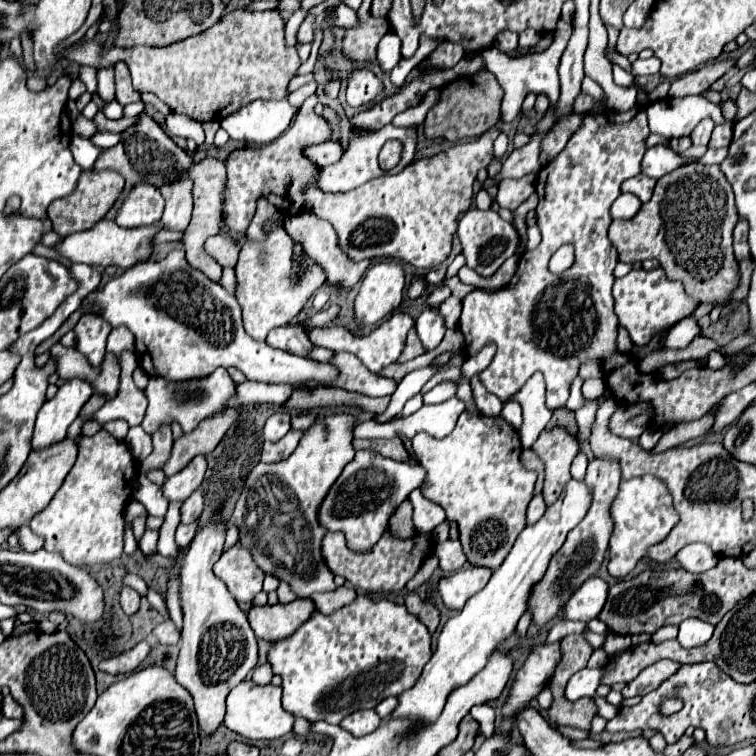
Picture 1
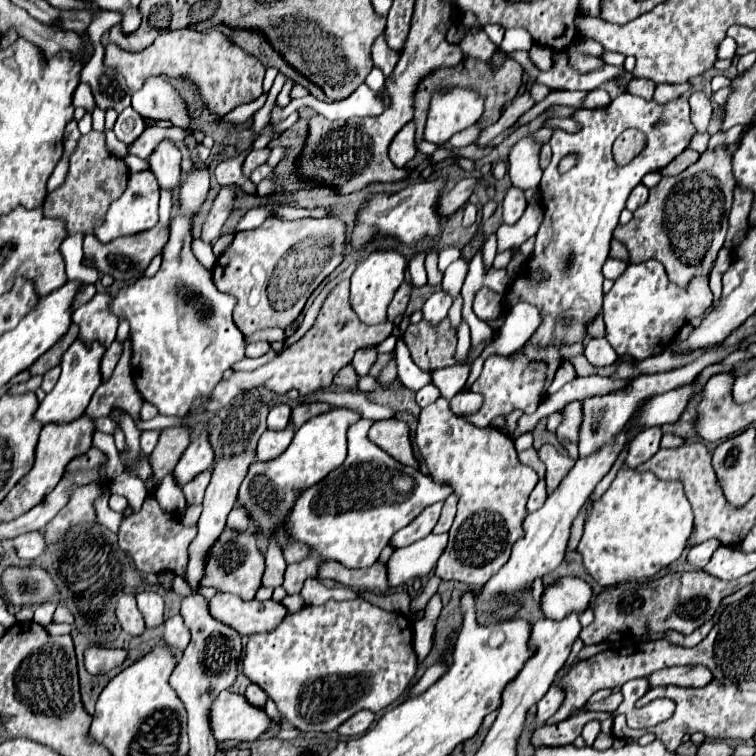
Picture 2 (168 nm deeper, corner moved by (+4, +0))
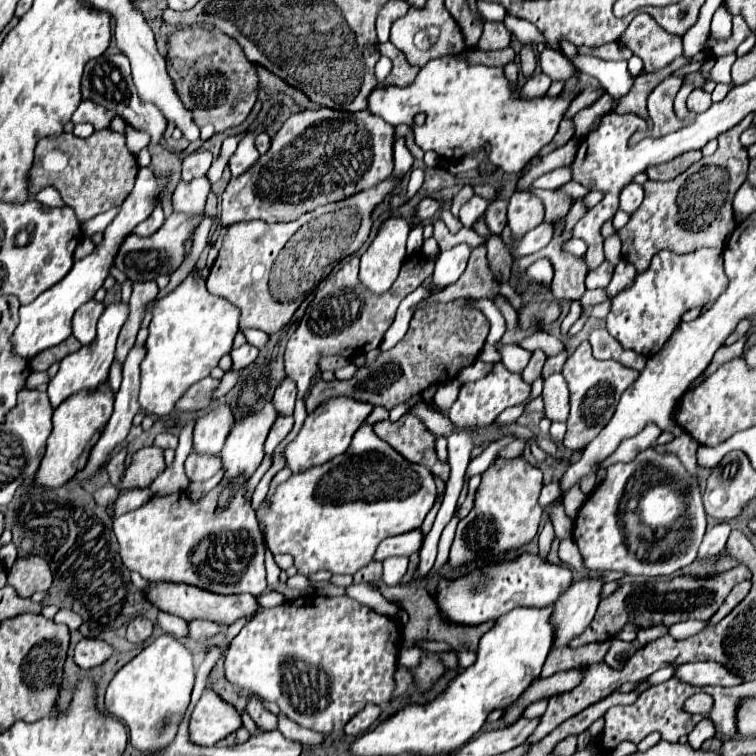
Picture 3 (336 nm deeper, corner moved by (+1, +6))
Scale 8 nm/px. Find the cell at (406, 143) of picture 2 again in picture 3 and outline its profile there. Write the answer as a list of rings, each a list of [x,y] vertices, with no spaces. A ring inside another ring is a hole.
[[[398,140],[394,144],[394,170],[380,184],[346,198],[344,202],[316,208],[294,222],[266,224],[254,220],[228,226],[220,254],[208,276],[208,290],[226,298],[240,310],[242,330],[258,328],[266,334],[282,330],[302,300],[332,272],[332,268],[366,242],[374,208],[402,182],[412,164],[414,156],[404,146],[404,140]]]

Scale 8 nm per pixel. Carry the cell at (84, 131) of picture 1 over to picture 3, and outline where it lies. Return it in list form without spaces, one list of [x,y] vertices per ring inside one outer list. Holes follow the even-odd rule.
[[[98,130],[102,138],[92,142],[90,138],[76,138],[74,134],[46,136],[36,144],[32,174],[30,174],[30,194],[34,196],[40,188],[54,186],[66,206],[70,206],[80,222],[94,218],[96,214],[120,206],[124,198],[132,192],[138,164],[136,156],[126,148],[126,136],[114,130]]]

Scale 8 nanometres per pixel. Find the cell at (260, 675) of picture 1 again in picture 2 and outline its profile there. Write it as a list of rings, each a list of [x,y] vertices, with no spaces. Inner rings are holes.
[[[249,684],[249,686],[247,686],[245,698],[247,698],[253,706],[265,706],[265,700],[267,700],[265,690],[261,690],[261,686],[257,686],[257,684]]]

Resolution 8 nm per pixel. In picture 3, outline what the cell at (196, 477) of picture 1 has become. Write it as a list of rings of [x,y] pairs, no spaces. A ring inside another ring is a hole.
[[[216,406],[202,418],[198,418],[194,428],[194,450],[206,454],[220,454],[230,428],[234,424],[234,416],[230,406]]]

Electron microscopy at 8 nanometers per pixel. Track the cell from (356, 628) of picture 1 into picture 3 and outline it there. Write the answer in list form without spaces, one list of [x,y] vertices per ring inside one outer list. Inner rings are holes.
[[[308,594],[308,596],[302,596],[302,598],[296,598],[296,600],[290,600],[290,602],[284,602],[276,608],[268,608],[268,610],[262,610],[252,622],[248,622],[240,634],[232,640],[226,656],[224,656],[224,674],[226,674],[226,680],[242,690],[250,690],[254,694],[258,694],[260,698],[264,700],[270,700],[270,702],[276,702],[282,710],[284,716],[288,716],[290,720],[294,720],[296,724],[304,726],[304,728],[310,728],[310,730],[316,730],[316,732],[322,732],[322,734],[328,734],[332,730],[338,730],[342,728],[354,714],[358,714],[366,704],[378,704],[378,706],[386,706],[388,700],[390,700],[390,694],[394,690],[394,672],[396,672],[396,656],[398,656],[398,638],[400,634],[396,634],[396,638],[392,636],[392,626],[390,626],[390,618],[386,616],[380,616],[376,614],[374,610],[370,610],[368,606],[364,604],[358,604],[356,600],[348,598],[348,596],[340,596],[340,598],[326,598],[326,596],[316,596],[316,594]]]

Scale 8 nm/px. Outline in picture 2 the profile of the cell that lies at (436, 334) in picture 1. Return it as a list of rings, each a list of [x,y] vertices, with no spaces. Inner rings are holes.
[[[443,290],[435,292],[435,294],[423,304],[423,308],[421,308],[423,320],[425,320],[427,324],[431,324],[431,326],[441,324],[441,320],[447,318],[447,312],[449,312],[451,304],[453,304],[451,296],[447,296]]]

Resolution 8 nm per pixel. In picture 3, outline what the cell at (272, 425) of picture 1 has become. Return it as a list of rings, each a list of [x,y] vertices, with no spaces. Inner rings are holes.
[[[284,378],[280,382],[280,386],[276,388],[274,394],[274,406],[280,412],[280,416],[292,416],[294,410],[294,402],[296,402],[296,382],[292,382],[292,378]]]

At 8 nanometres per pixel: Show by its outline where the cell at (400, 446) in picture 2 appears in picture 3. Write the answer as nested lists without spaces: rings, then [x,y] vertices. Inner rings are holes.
[[[408,414],[398,422],[378,422],[374,426],[374,432],[392,448],[396,448],[406,460],[430,468],[434,476],[448,482],[448,464],[436,456],[436,436],[424,426],[418,416]]]

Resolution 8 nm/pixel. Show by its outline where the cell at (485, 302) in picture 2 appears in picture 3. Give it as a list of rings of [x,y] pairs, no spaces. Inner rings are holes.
[[[496,344],[496,348],[500,350],[500,354],[502,354],[502,362],[504,362],[504,366],[508,368],[508,370],[512,370],[512,372],[522,372],[524,368],[526,368],[526,364],[528,364],[528,360],[530,360],[530,352],[528,350],[524,350],[524,348],[520,348],[520,346],[516,346],[516,344]]]

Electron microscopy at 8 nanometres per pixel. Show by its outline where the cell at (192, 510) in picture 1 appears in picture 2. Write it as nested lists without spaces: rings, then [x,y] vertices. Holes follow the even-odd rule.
[[[205,470],[195,480],[191,480],[189,484],[183,486],[183,494],[187,498],[187,504],[197,504],[199,506],[203,502],[203,494],[205,494],[205,488],[209,484],[209,478],[211,478],[211,472]]]

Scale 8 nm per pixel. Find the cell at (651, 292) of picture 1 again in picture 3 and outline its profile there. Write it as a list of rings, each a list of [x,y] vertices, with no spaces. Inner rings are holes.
[[[700,248],[692,254],[674,254],[670,250],[662,250],[652,258],[650,268],[640,272],[636,282],[612,300],[612,310],[606,318],[606,330],[622,344],[622,348],[634,350],[642,356],[652,356],[676,330],[682,314],[694,306],[716,302],[716,298],[724,292],[726,282],[722,250]]]

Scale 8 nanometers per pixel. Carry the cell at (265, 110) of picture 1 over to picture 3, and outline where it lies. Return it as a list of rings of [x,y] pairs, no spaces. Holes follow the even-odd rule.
[[[460,52],[430,60],[406,88],[380,86],[370,94],[368,110],[382,116],[392,126],[412,126],[414,140],[424,152],[432,150],[440,158],[452,162],[458,160],[458,156],[476,154],[490,144],[486,158],[496,168],[502,168],[508,174],[518,174],[528,160],[532,160],[554,138],[560,120],[578,94],[580,88],[576,86],[558,96],[544,94],[538,98],[524,98],[520,88],[512,86],[504,76],[502,68],[470,64],[466,52]],[[420,112],[426,114],[422,126],[414,122],[414,116]]]

